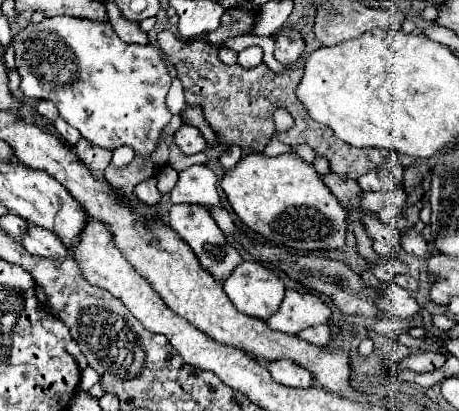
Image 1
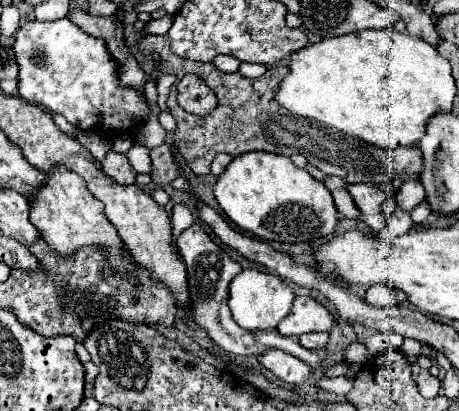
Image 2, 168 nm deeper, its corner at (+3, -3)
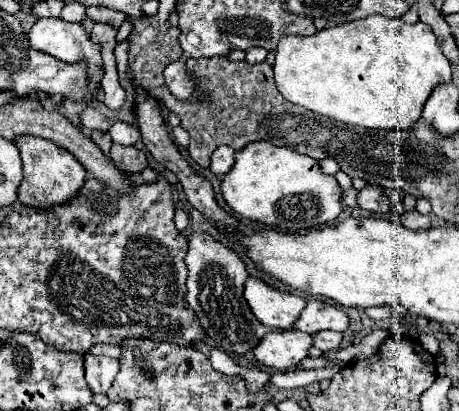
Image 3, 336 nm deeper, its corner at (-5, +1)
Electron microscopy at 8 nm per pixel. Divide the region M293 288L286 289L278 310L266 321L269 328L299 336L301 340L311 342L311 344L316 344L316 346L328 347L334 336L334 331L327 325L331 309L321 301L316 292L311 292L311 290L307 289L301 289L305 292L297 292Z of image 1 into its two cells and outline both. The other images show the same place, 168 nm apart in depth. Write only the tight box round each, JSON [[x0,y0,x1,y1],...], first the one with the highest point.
[[266,288,331,335],[299,324,334,347]]

